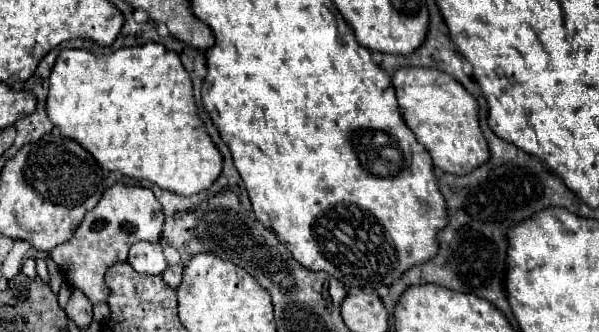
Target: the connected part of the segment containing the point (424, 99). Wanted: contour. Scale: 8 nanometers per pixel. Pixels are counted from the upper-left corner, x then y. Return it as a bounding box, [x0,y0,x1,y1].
[393,68,491,174]

